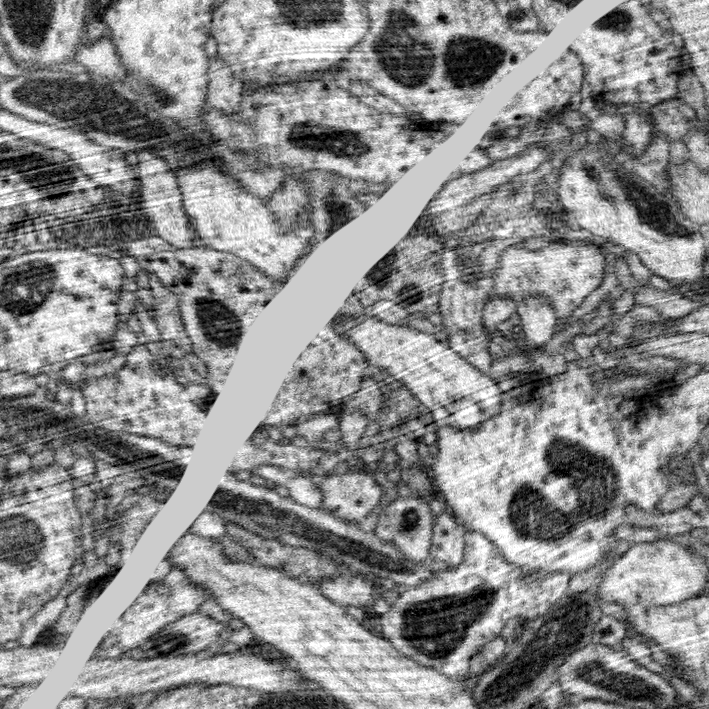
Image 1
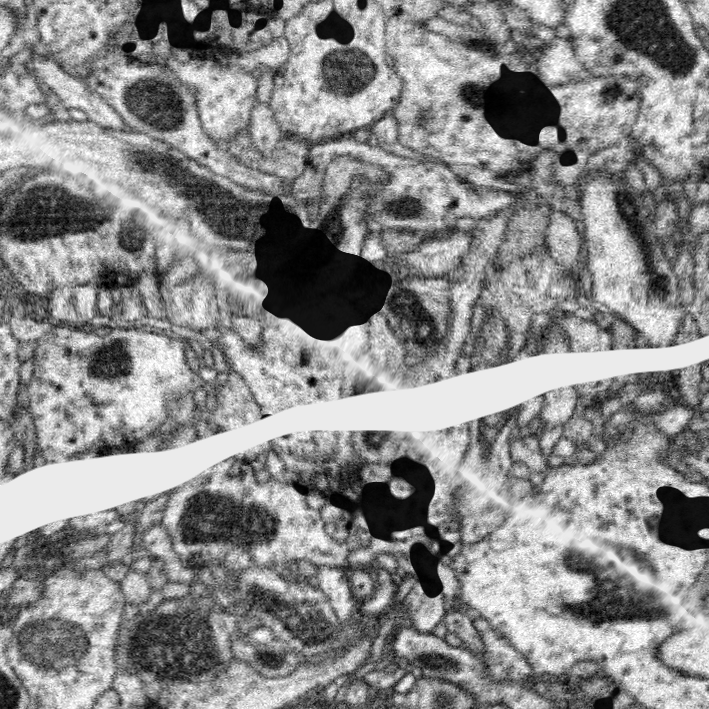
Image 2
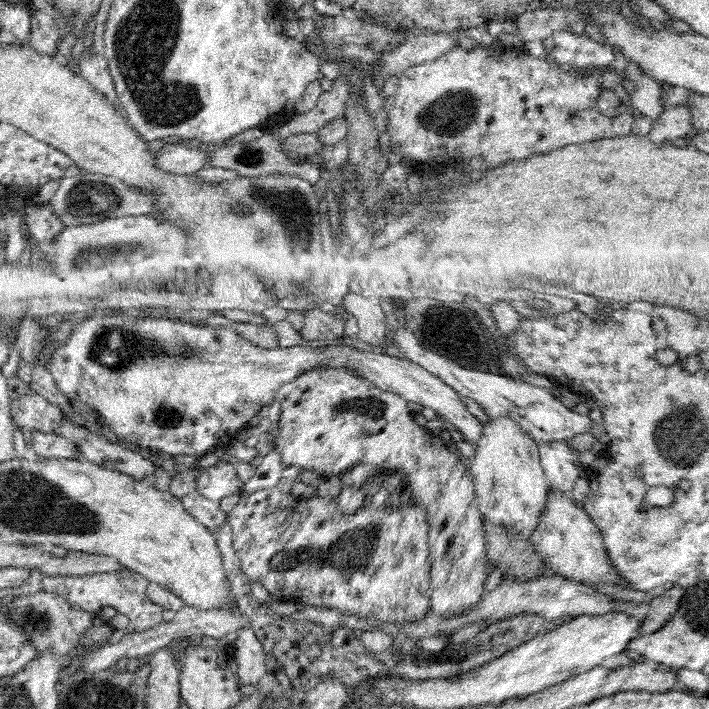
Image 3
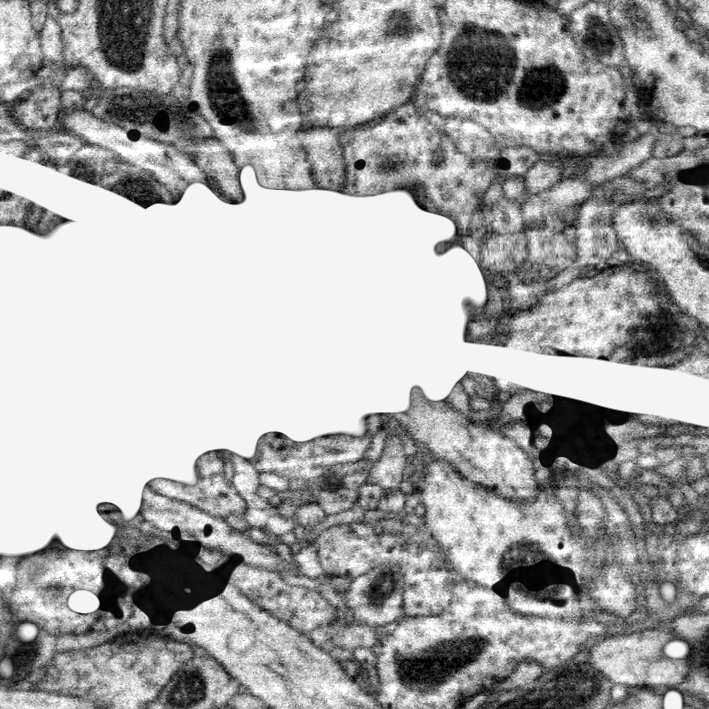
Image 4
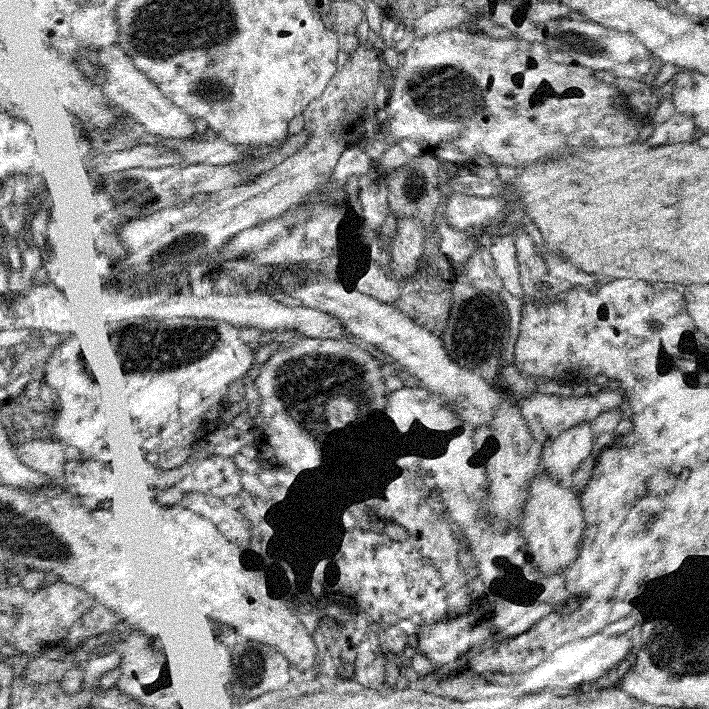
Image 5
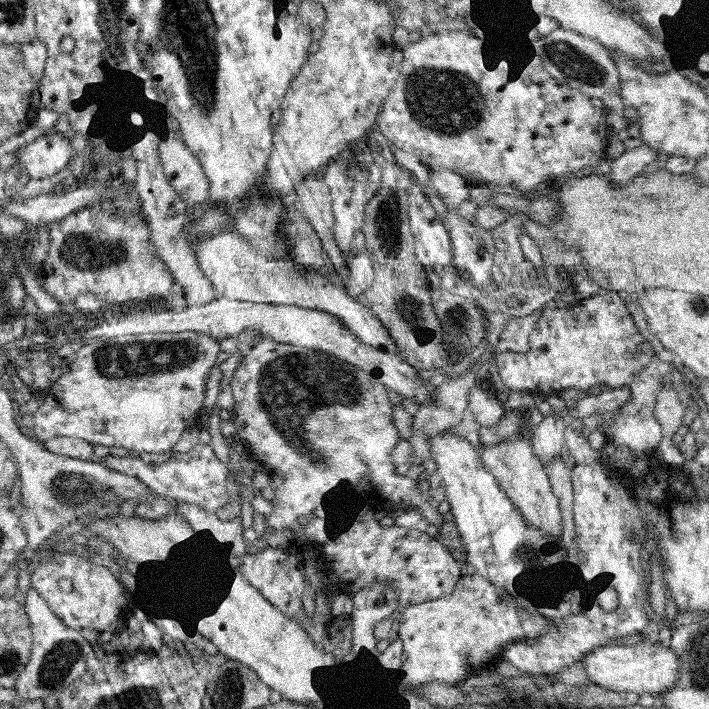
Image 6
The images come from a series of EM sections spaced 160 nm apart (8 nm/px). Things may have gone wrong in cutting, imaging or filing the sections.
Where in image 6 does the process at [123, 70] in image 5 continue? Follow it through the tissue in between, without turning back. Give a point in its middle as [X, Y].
[183, 171]

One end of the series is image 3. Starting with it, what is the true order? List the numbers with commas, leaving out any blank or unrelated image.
3, 5, 6, 4, 1, 2

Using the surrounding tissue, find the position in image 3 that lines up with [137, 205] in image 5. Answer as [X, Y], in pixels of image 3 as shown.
[106, 207]

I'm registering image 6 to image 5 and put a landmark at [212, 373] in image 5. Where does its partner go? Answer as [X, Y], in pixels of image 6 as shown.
[198, 382]

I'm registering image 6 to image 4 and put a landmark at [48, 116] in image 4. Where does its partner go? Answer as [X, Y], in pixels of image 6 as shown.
[40, 170]

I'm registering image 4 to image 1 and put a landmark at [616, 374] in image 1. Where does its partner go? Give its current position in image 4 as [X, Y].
[643, 455]

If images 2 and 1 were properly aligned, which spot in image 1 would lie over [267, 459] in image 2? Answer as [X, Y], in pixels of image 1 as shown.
[190, 355]

